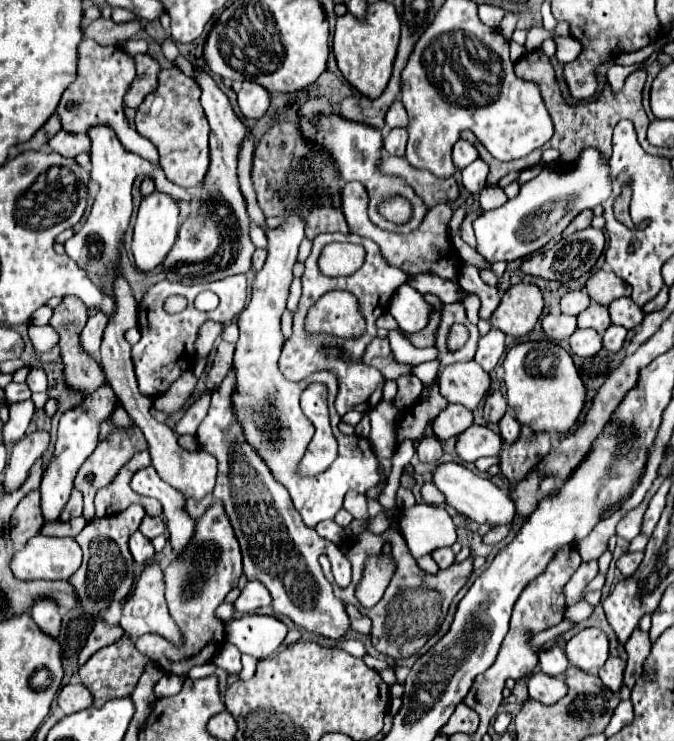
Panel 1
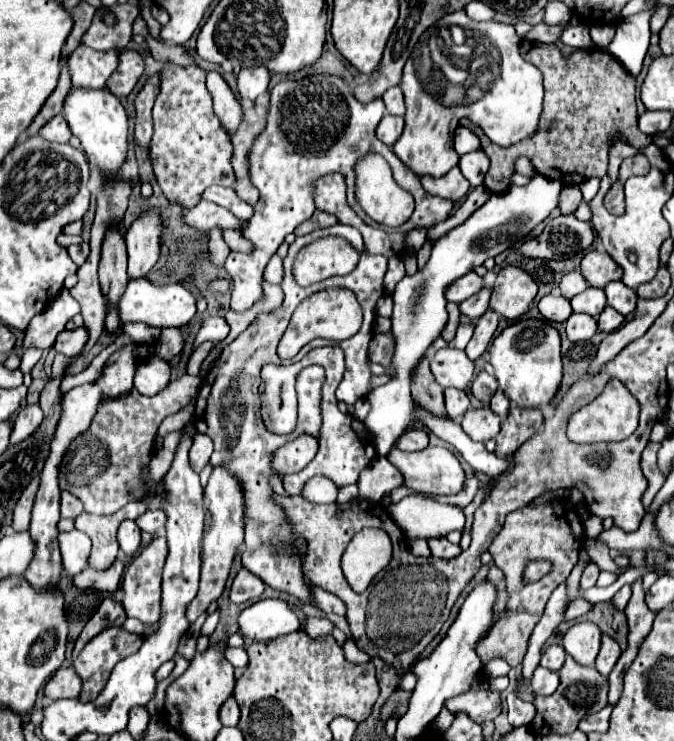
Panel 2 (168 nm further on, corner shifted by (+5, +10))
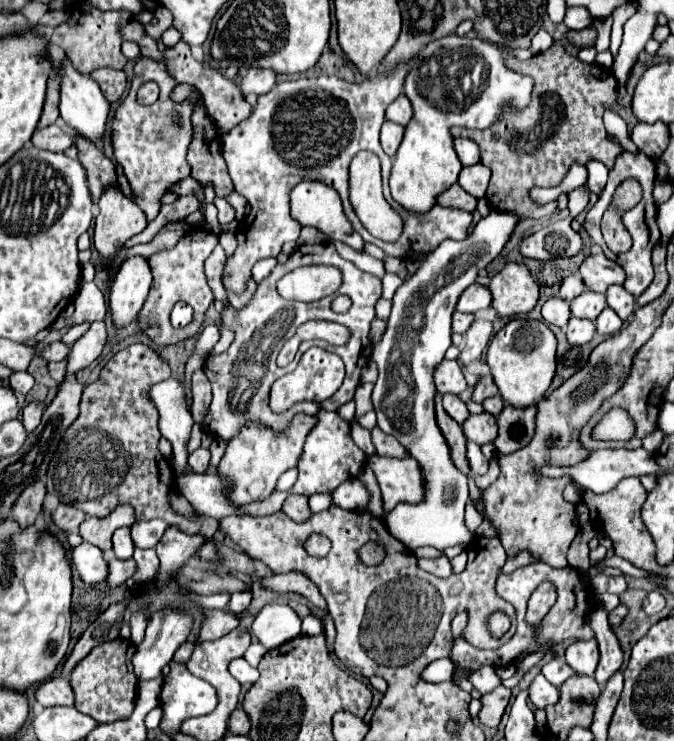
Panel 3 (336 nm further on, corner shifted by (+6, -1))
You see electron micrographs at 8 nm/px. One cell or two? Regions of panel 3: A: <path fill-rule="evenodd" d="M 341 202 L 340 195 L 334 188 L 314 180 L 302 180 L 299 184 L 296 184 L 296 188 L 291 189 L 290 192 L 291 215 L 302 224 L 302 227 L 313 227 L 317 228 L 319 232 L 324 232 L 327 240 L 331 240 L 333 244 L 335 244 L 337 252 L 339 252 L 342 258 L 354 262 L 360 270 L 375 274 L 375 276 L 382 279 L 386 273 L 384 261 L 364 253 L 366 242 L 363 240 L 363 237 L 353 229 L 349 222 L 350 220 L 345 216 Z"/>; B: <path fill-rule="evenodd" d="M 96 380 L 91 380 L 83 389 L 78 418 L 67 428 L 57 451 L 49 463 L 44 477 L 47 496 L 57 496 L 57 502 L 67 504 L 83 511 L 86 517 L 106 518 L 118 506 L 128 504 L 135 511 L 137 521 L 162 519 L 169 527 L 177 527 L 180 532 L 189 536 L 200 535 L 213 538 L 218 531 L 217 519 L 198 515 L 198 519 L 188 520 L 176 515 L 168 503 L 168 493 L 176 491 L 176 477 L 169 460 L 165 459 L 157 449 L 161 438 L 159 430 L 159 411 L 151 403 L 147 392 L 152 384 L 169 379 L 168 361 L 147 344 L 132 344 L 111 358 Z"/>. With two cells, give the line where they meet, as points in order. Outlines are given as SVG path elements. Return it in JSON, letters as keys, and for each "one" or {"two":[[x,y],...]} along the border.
{"A":{"two":[[331,240],[337,239],[363,253]]},"B":"one"}

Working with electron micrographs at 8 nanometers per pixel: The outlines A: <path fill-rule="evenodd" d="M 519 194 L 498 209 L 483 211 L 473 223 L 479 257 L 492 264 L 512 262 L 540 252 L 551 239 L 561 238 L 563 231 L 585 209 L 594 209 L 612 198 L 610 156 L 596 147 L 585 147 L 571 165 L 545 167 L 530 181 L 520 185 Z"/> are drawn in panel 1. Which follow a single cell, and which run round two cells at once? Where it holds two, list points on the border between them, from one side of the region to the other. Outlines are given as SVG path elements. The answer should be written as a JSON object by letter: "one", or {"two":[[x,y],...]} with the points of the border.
{"A":"one"}

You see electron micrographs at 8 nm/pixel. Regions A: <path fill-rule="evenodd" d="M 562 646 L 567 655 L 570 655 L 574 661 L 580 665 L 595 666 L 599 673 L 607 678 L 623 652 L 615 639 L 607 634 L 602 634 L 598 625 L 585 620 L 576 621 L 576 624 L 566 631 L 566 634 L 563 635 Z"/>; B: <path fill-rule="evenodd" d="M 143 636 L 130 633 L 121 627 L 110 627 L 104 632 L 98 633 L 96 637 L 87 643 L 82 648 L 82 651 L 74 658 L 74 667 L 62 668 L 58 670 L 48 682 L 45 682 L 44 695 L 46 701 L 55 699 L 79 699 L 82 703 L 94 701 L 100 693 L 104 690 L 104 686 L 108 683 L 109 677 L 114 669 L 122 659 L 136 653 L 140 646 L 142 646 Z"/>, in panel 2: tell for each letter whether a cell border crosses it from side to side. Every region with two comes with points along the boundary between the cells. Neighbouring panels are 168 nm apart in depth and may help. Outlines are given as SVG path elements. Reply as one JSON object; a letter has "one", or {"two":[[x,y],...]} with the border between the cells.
{"A":{"two":[[602,634],[600,646],[594,659],[595,665]]},"B":{"two":[[73,667],[81,681],[78,697]]}}

